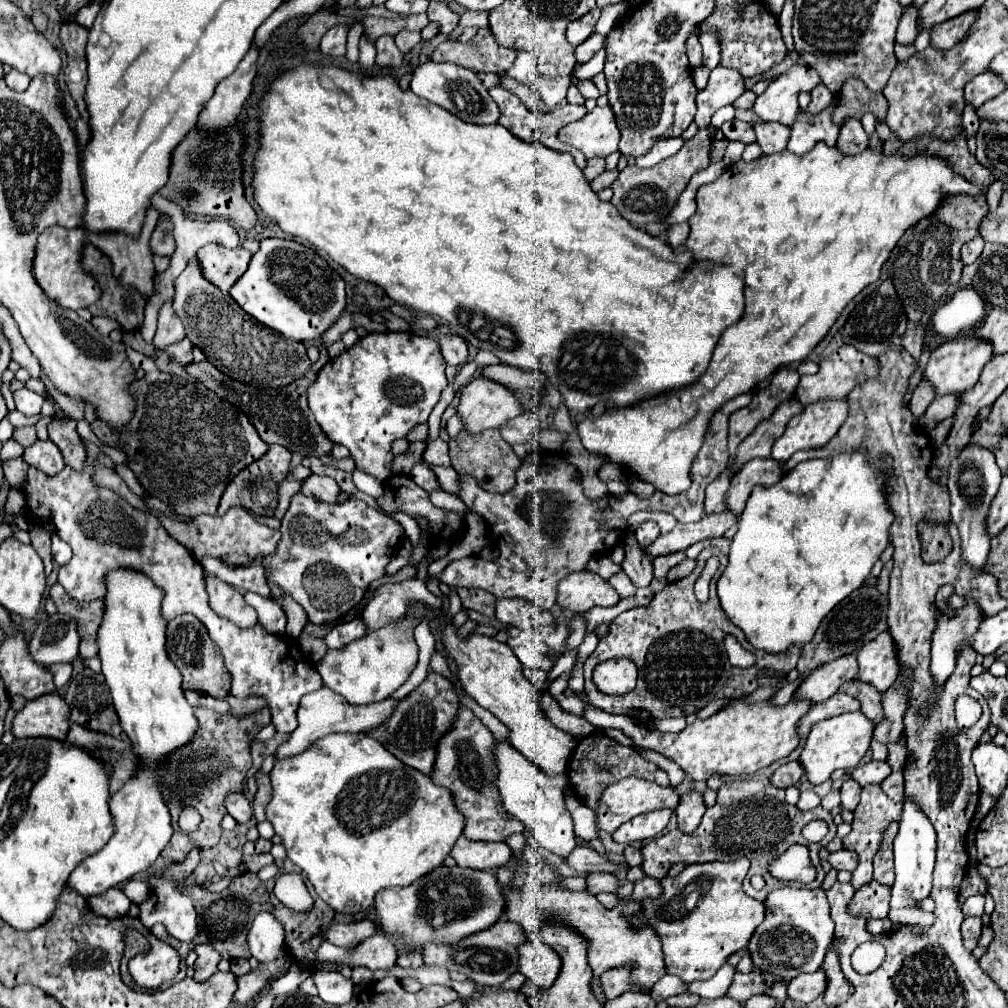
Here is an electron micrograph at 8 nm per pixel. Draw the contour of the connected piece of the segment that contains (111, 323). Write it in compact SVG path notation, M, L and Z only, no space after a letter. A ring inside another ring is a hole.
M93 318L91 322L95 324L95 328L97 328L101 334L109 334L109 332L121 328L121 324L119 324L117 320L111 320L111 318Z

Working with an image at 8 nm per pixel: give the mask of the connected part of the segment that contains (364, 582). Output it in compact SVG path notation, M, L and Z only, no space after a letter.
M295 494L291 498L291 506L281 520L281 534L283 538L277 546L277 554L267 560L271 578L281 588L289 590L293 600L297 600L305 608L311 624L335 622L353 606L357 606L371 582L379 580L385 574L385 566L389 564L397 544L405 536L403 526L395 518L381 514L359 498L351 496L343 504L325 504L303 494Z

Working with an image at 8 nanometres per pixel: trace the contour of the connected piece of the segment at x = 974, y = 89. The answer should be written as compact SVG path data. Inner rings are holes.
M985 70L981 76L975 76L965 86L965 104L979 108L987 100L1001 94L1003 90L1005 90L1005 84L1001 84L1001 80L997 80L997 76L993 76L989 70Z

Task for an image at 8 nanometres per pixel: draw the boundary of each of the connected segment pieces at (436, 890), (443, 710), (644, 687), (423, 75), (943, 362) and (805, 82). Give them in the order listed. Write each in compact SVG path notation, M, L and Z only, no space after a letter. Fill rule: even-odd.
M439 866L411 886L377 892L375 910L381 926L387 932L399 934L407 950L423 952L423 944L429 940L453 944L471 932L495 924L501 918L501 890L497 878L489 872Z
M429 672L427 678L405 700L399 702L393 716L381 728L375 728L373 732L367 734L377 738L403 764L423 774L429 774L435 760L437 740L451 728L457 708L459 708L459 698L453 692L451 682L441 674Z
M707 546L697 556L697 566L687 578L667 584L661 592L653 596L653 600L647 606L631 608L619 614L611 622L611 632L599 640L595 652L585 662L585 692L593 706L597 706L603 712L629 716L639 722L677 718L677 716L697 714L703 706L707 706L707 702L715 698L735 698L735 696L755 692L759 688L757 676L763 670L771 670L777 676L787 676L797 666L797 660L801 656L801 646L797 644L789 648L789 652L783 652L783 656L767 656L767 652L761 652L761 650L753 652L757 658L753 664L753 670L735 668L729 664L729 658L723 646L723 640L727 634L735 636L745 650L749 650L751 644L745 640L739 628L733 628L729 620L725 620L725 612L721 612L721 604L715 592L715 582L723 574L725 566L727 566L727 554L719 550L717 546ZM709 556L717 556L721 566L711 582L709 600L699 602L693 596L693 584L699 578L705 566L705 560ZM611 658L629 658L639 668L637 686L625 696L601 694L591 682L593 668Z
M425 62L421 66L415 68L413 72L413 80L411 80L411 90L419 96L425 98L433 104L443 106L445 110L449 110L451 114L455 114L457 118L471 122L471 124L497 124L501 110L497 108L495 100L489 96L487 88L481 84L477 72L467 70L459 64L453 62Z
M959 336L955 340L947 340L941 346L937 346L929 362L923 370L923 378L933 386L935 396L945 396L945 394L961 394L965 388L973 388L977 384L981 368L991 360L991 348L985 344L985 340L977 340L973 336Z
M795 64L791 70L783 72L781 78L773 80L765 94L757 96L753 110L767 122L779 122L791 128L799 112L797 96L801 92L811 92L819 84L821 76L813 68Z

